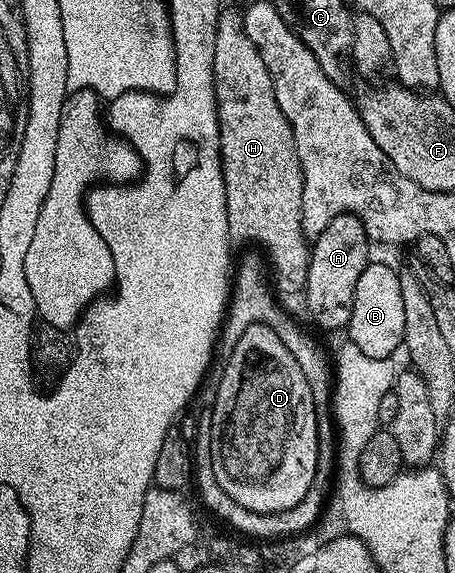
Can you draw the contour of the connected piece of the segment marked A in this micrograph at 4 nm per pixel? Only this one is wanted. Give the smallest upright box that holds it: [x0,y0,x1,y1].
[304,213,372,330]

